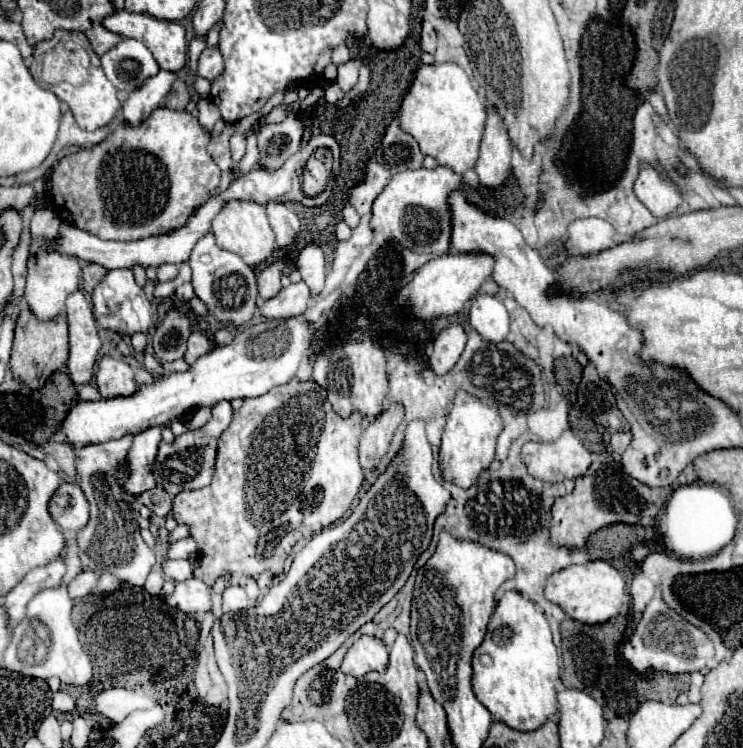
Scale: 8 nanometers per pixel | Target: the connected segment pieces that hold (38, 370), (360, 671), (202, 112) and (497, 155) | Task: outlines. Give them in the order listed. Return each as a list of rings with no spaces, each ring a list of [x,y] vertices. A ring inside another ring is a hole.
[[[29,308],[21,310],[17,316],[15,326],[15,340],[13,340],[13,352],[11,352],[11,370],[19,382],[25,386],[39,390],[45,380],[51,376],[51,372],[59,370],[69,356],[69,344],[67,344],[67,316],[59,314],[47,322],[39,320]]]
[[[361,636],[347,650],[343,664],[341,664],[341,672],[361,680],[367,672],[373,672],[373,670],[385,672],[387,664],[389,660],[387,660],[387,650],[383,642],[373,636]]]
[[[201,98],[197,108],[199,108],[199,122],[201,122],[201,126],[207,128],[207,130],[213,130],[217,118],[221,118],[217,106],[213,106],[213,102],[209,98]]]
[[[487,104],[487,126],[481,140],[477,174],[479,182],[489,188],[497,188],[505,182],[511,170],[511,138],[507,134],[505,122],[493,104]]]

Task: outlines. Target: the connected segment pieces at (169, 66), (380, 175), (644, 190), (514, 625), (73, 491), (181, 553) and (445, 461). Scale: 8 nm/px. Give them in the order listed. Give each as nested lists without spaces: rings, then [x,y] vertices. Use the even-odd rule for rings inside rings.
[[[115,10],[113,14],[109,14],[103,20],[103,26],[119,36],[127,36],[127,38],[135,38],[135,40],[143,40],[143,44],[151,50],[151,54],[155,56],[157,64],[163,70],[181,70],[187,62],[187,36],[183,26],[179,26],[177,22],[169,22],[169,20],[159,20],[147,14],[133,14],[127,10]]]
[[[371,162],[371,164],[365,166],[363,180],[349,190],[349,202],[355,206],[355,210],[359,214],[369,214],[371,212],[373,200],[387,186],[389,178],[391,178],[391,172],[387,168],[383,168],[381,164]]]
[[[641,162],[641,172],[633,184],[633,194],[655,218],[667,218],[681,204],[681,194],[669,182],[663,182],[649,162]]]
[[[515,590],[505,592],[491,616],[485,640],[473,652],[473,692],[477,700],[491,712],[495,720],[521,732],[537,730],[545,720],[557,714],[555,680],[559,678],[559,656],[550,628],[550,625],[555,625],[555,620],[549,620],[549,612],[543,610],[539,600],[530,597],[532,600]]]
[[[63,482],[49,500],[49,514],[63,532],[81,530],[89,520],[89,504],[81,486]]]
[[[183,538],[175,544],[169,546],[169,552],[167,556],[169,558],[195,558],[199,554],[199,544],[195,542],[195,538]]]
[[[459,390],[455,394],[451,412],[447,416],[447,424],[443,430],[443,440],[439,448],[439,458],[441,458],[441,470],[443,478],[449,482],[455,482],[461,488],[469,488],[481,470],[485,470],[495,456],[495,442],[499,432],[503,430],[501,426],[501,416],[495,406],[483,404],[477,396]]]

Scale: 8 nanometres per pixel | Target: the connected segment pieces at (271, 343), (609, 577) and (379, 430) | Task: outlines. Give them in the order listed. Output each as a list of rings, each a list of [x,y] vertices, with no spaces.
[[[301,318],[269,320],[247,326],[237,332],[229,346],[215,346],[209,354],[197,358],[189,370],[171,372],[155,378],[151,384],[141,384],[131,396],[79,400],[61,422],[59,432],[65,434],[65,442],[71,448],[83,448],[117,440],[127,434],[139,434],[153,426],[165,426],[169,420],[183,416],[191,408],[215,406],[221,400],[263,396],[271,388],[281,386],[295,376],[309,344],[309,326]]]
[[[593,560],[579,566],[563,568],[547,578],[545,598],[559,604],[569,618],[583,624],[601,624],[619,614],[619,608],[629,600],[623,576],[605,560]]]
[[[391,402],[379,416],[375,416],[367,424],[367,428],[361,436],[361,446],[359,446],[359,458],[361,458],[363,468],[373,470],[381,462],[383,454],[389,448],[393,432],[397,430],[399,422],[403,420],[403,414],[405,414],[403,404]]]

